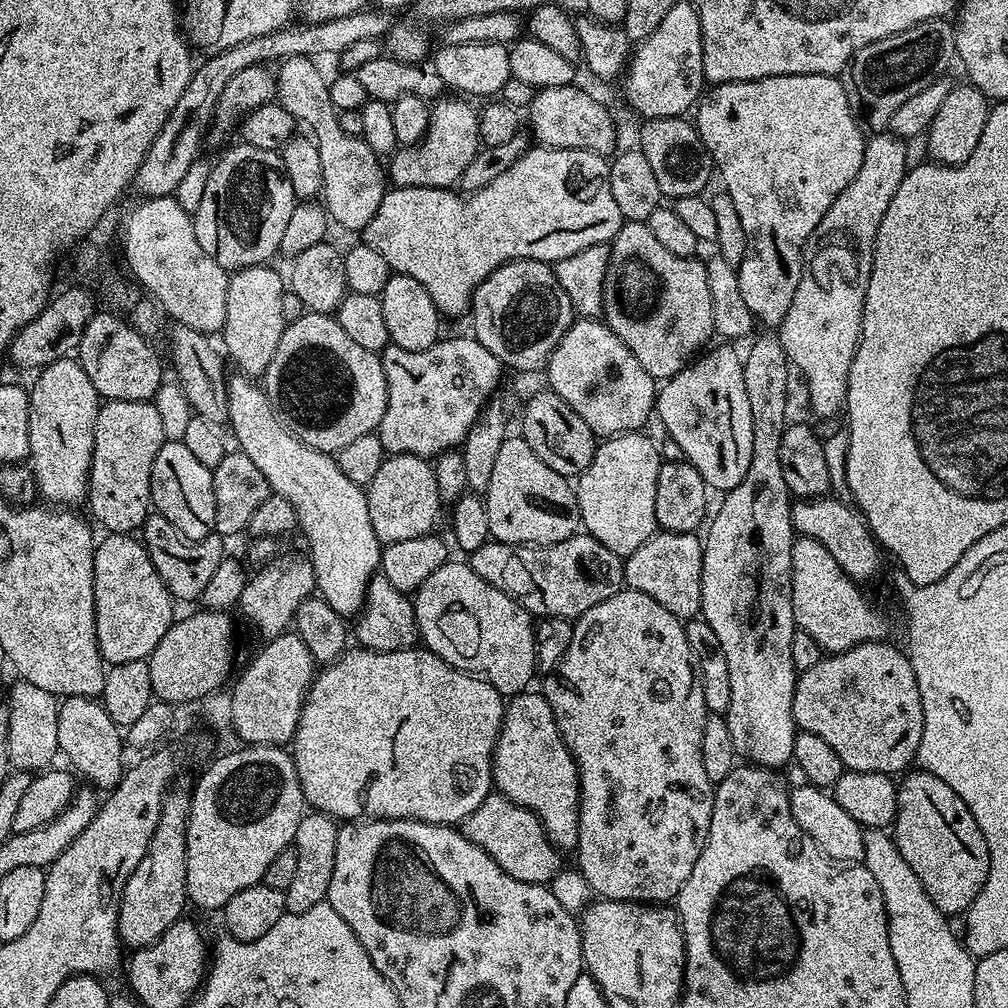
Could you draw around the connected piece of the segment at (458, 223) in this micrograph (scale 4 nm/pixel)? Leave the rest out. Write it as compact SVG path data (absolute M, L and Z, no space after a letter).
M532 146L524 152L508 170L499 174L494 182L490 182L484 189L468 194L455 196L452 188L423 188L414 186L413 188L389 187L382 198L382 206L374 213L374 218L370 218L368 225L362 230L363 243L370 245L382 258L386 258L389 269L397 276L409 276L417 282L422 282L426 286L426 294L434 302L434 306L439 310L441 317L460 316L469 311L472 307L472 295L477 286L498 266L508 264L512 260L543 260L545 262L555 262L562 258L570 258L570 254L578 254L578 250L586 250L586 246L595 244L608 244L619 234L620 228L626 223L624 215L618 210L618 202L614 202L614 193L610 191L610 170L609 161L605 157L587 152L586 150L574 150L573 148L546 148L543 146Z

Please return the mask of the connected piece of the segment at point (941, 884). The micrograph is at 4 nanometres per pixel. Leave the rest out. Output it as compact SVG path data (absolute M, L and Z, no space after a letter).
M923 770L909 771L896 789L896 821L890 835L898 854L922 882L934 906L945 914L963 914L978 898L988 877L990 854L974 814L942 778Z

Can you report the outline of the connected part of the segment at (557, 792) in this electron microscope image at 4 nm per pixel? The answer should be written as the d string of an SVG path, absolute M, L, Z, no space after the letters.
M532 691L517 692L504 705L504 721L492 752L492 783L499 795L510 798L510 802L518 802L518 806L526 806L539 818L552 845L561 850L572 850L578 842L580 829L580 780L576 763L558 730L550 702L539 691Z

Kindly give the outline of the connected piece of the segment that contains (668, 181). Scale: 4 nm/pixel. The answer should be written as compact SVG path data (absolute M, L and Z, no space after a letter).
M663 116L644 120L641 125L638 150L646 154L646 162L650 162L654 170L661 197L669 196L675 201L683 196L701 195L712 176L714 180L714 165L712 155L706 150L695 123L684 116Z

